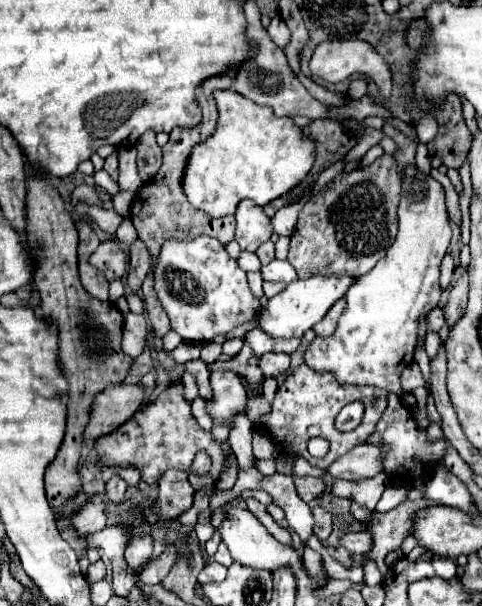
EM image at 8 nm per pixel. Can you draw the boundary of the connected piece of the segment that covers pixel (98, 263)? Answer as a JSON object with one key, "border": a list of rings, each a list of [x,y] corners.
{"border":[[[102,242],[98,250],[90,256],[90,264],[100,270],[100,274],[108,280],[114,282],[122,278],[126,272],[126,254],[120,242]]]}

